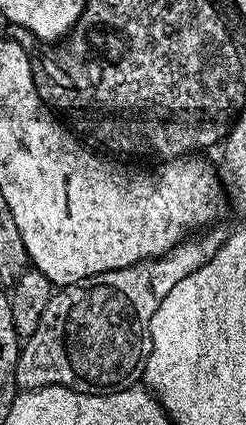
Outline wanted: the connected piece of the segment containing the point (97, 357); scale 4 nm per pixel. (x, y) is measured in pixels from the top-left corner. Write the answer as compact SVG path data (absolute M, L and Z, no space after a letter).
M212 232L189 236L158 258L139 261L137 265L125 269L106 271L73 285L57 288L50 303L46 303L46 311L42 311L38 331L23 342L16 372L17 386L27 391L47 385L61 385L79 393L116 393L119 389L133 388L144 376L152 350L150 319L161 297L170 295L170 287L174 287L174 283L182 283L186 275L198 271L198 267L207 263L224 246L225 234Z

